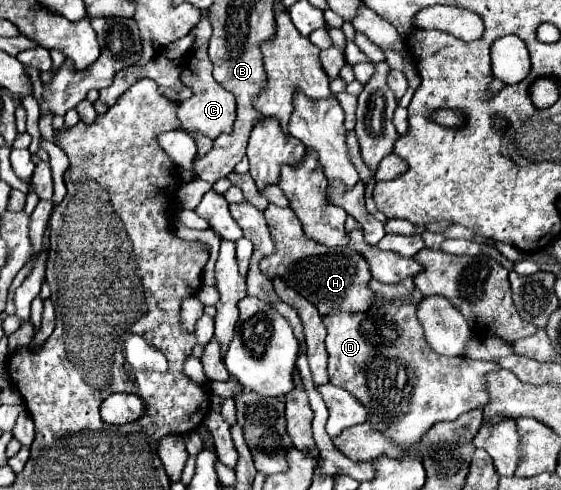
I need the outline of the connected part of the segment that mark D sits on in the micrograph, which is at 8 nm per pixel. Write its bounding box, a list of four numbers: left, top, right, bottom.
[325,279,497,445]

